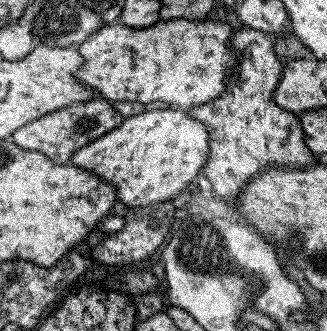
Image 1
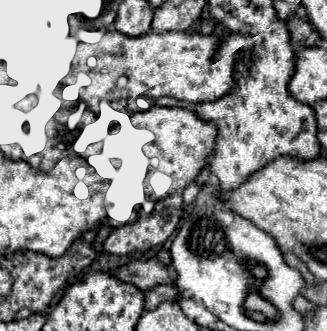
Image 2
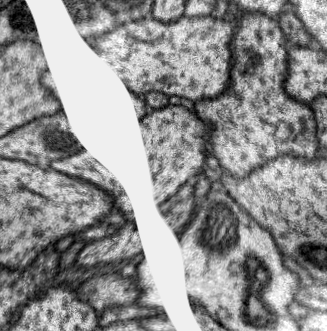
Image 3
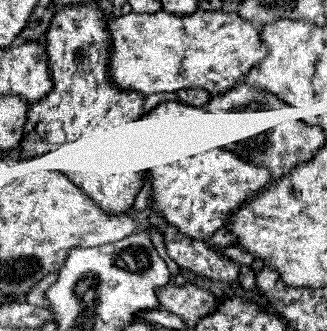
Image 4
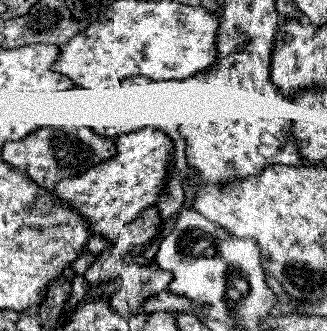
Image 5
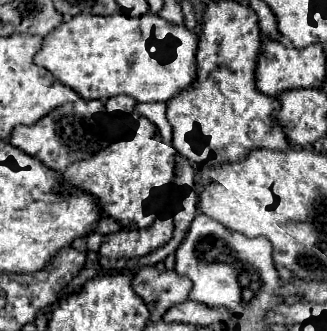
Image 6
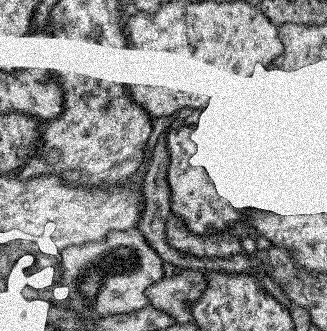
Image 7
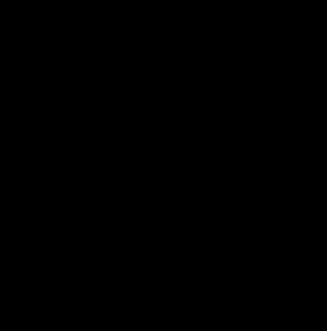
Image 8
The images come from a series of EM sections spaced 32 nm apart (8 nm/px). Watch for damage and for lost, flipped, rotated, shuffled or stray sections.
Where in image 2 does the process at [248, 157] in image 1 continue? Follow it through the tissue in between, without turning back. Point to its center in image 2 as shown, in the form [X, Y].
[258, 121]

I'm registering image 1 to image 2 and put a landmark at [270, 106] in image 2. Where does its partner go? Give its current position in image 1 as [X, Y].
[254, 112]

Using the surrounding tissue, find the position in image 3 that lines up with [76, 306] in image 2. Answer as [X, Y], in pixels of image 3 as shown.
[36, 324]

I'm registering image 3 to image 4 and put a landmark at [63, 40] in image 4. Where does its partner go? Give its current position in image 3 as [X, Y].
[268, 44]

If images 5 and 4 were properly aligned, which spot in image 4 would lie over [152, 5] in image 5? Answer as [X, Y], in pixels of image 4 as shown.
[175, 18]

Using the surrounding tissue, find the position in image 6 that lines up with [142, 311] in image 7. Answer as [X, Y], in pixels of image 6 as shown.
[195, 302]

